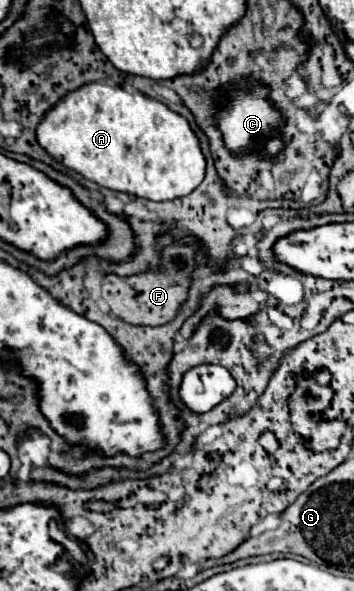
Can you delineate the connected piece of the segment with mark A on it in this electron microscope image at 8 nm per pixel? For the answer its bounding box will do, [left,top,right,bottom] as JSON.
[37,82,205,200]

